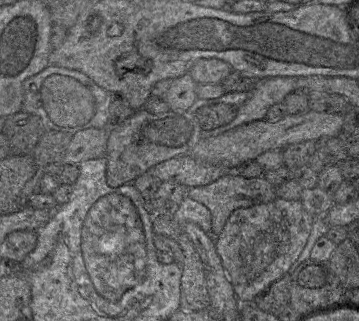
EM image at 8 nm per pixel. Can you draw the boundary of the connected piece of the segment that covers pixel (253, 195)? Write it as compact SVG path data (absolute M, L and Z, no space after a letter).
M229 172L208 185L188 188L187 196L203 204L210 211L212 218L210 235L214 238L220 234L234 210L269 203L275 200L277 198L276 188L263 176L244 178L235 172Z

